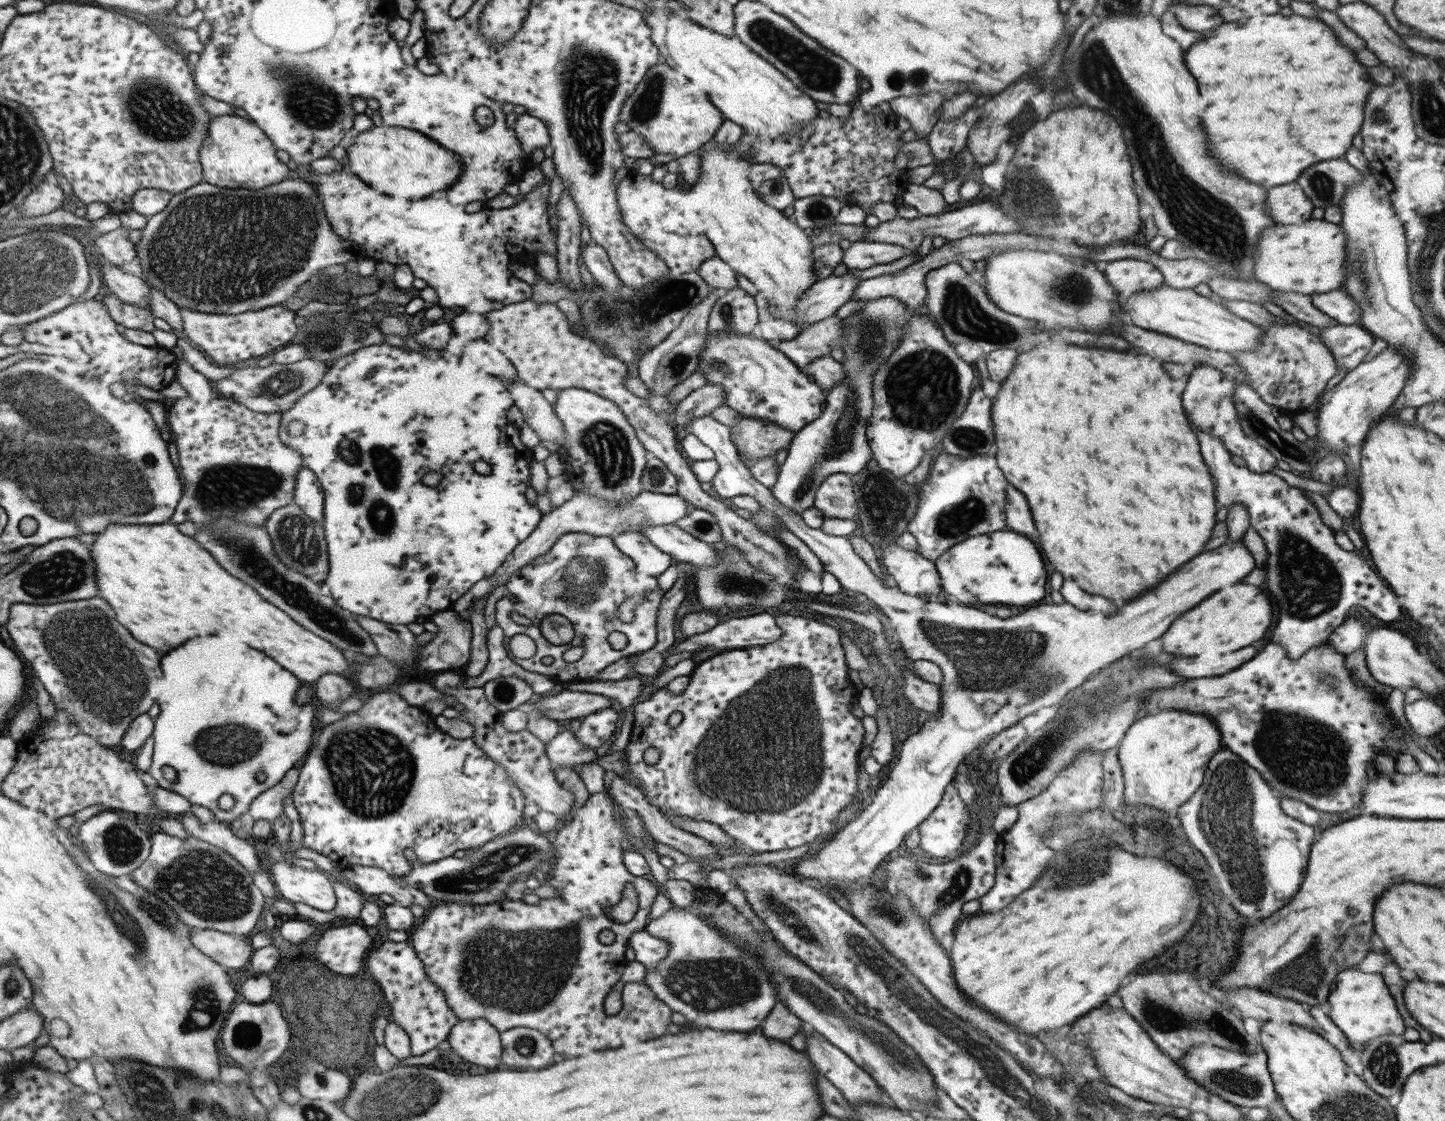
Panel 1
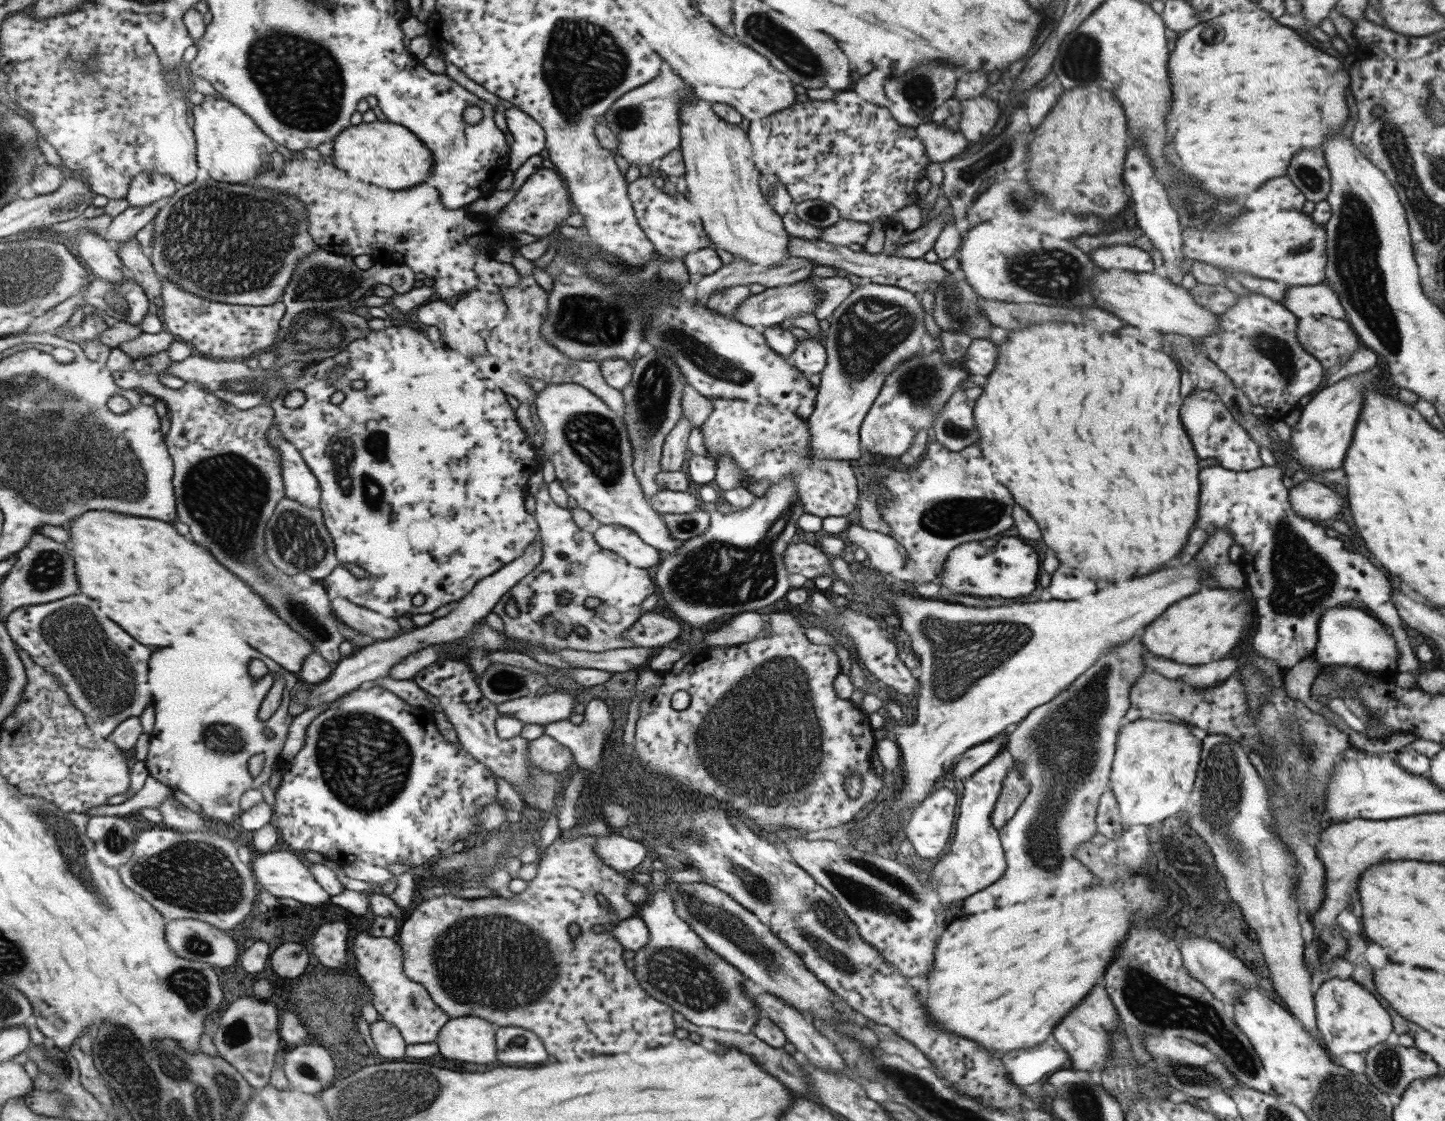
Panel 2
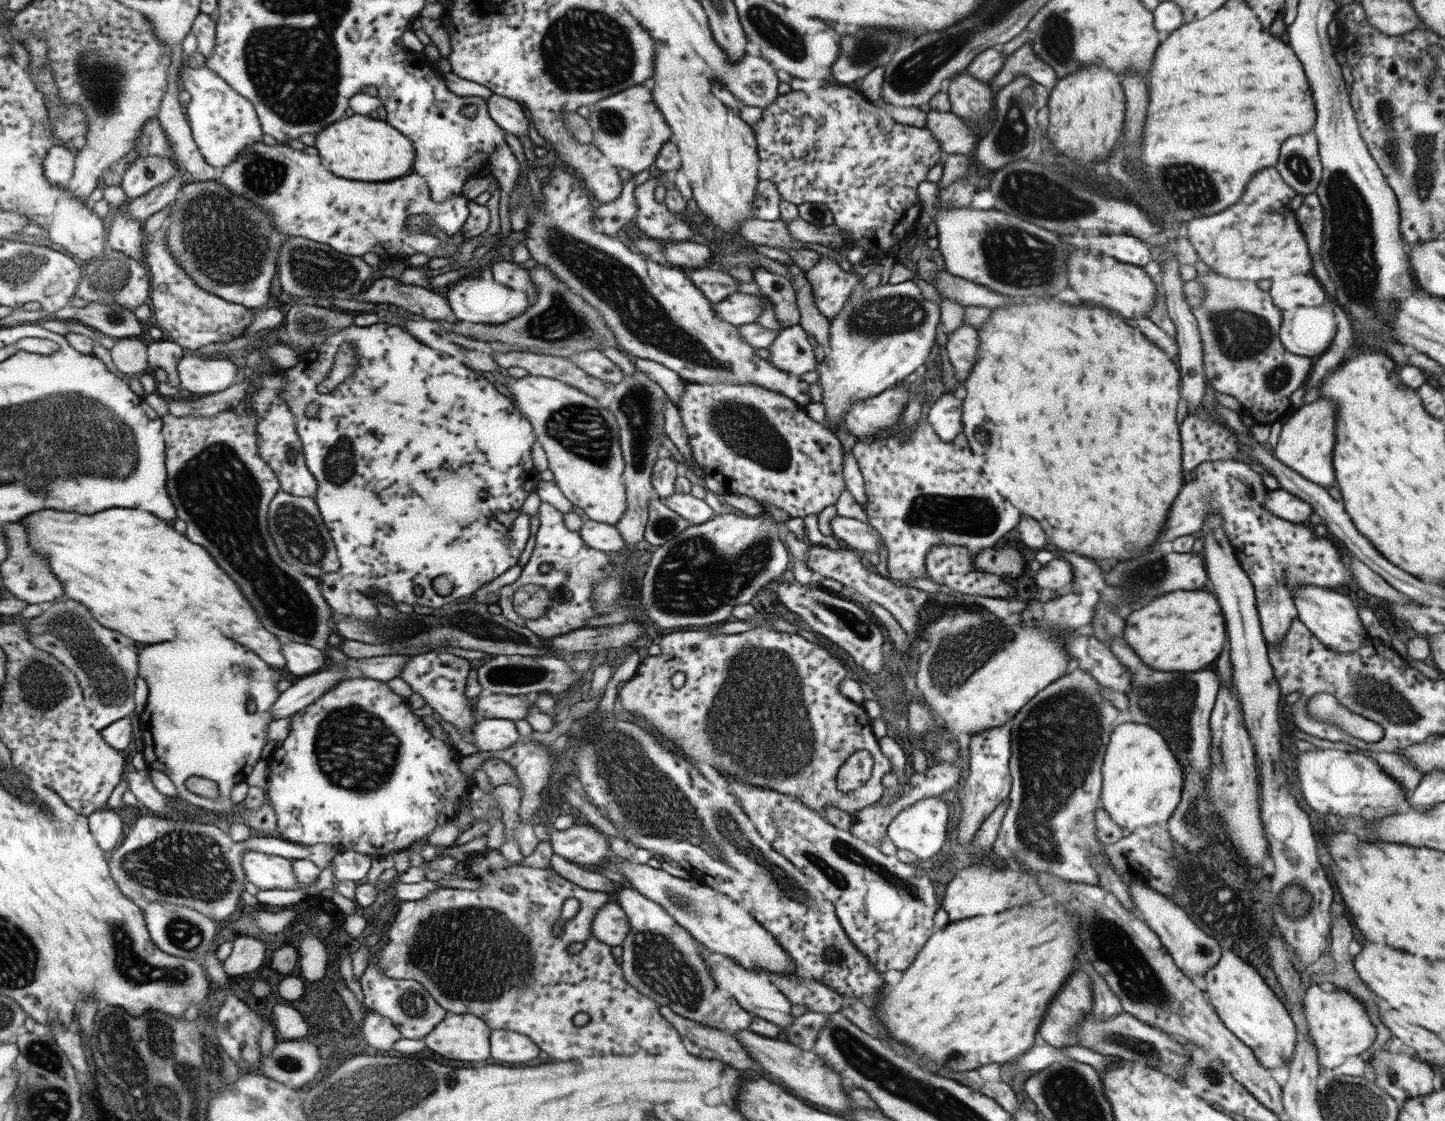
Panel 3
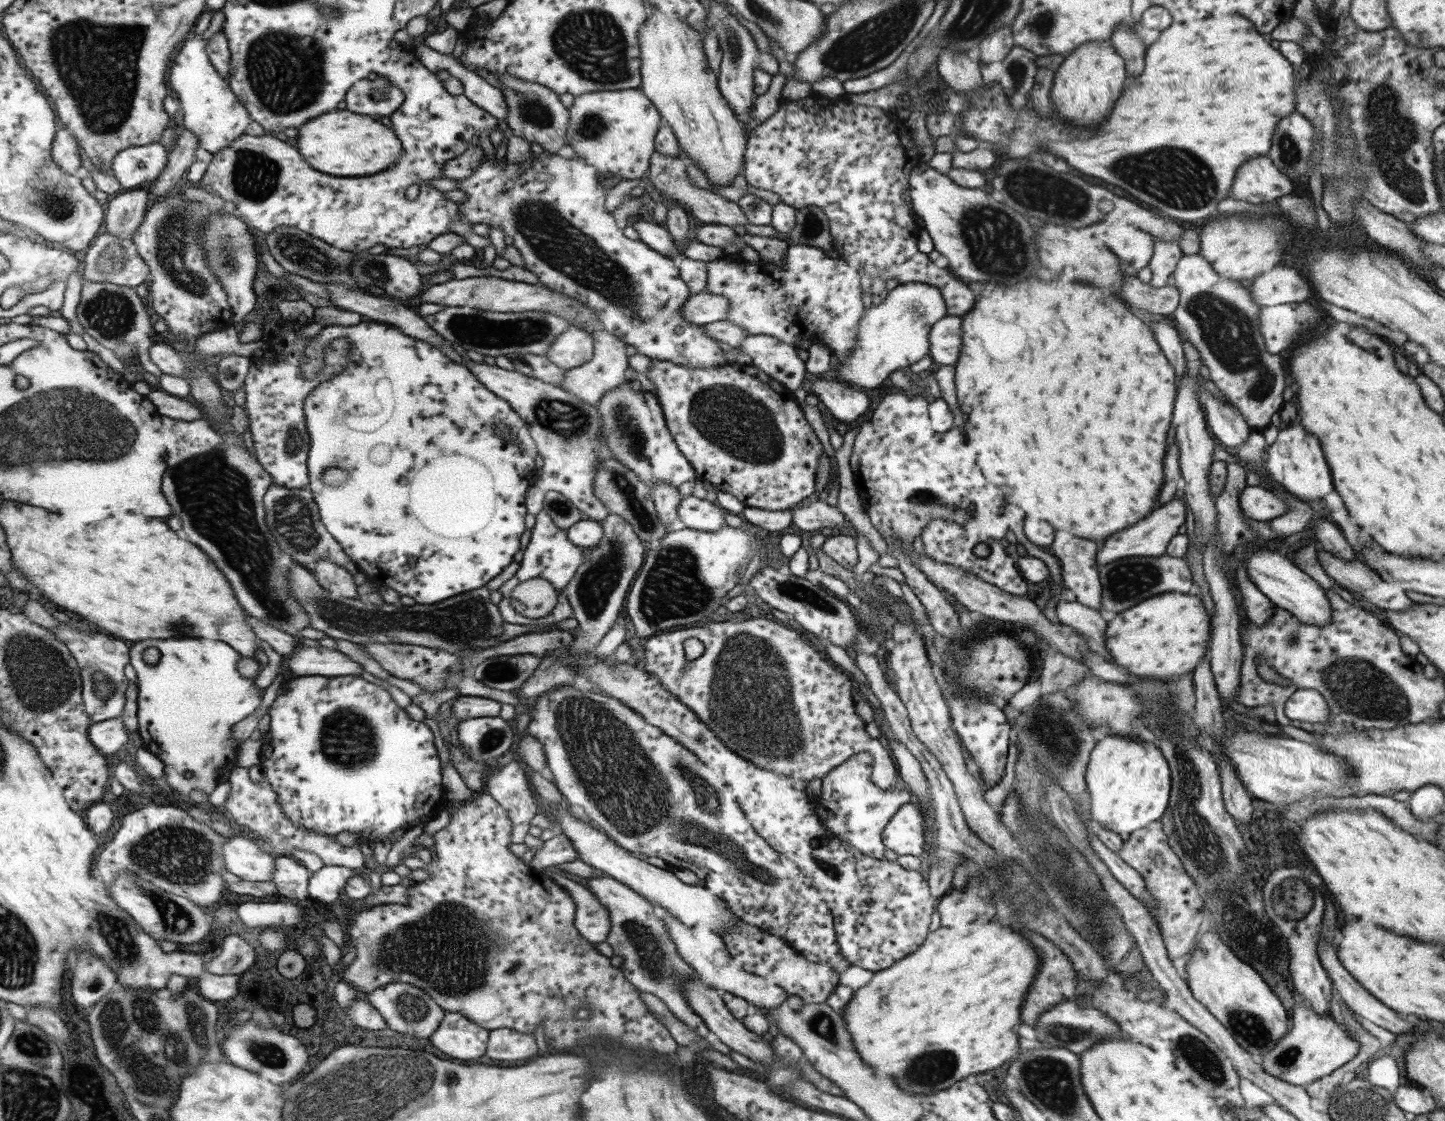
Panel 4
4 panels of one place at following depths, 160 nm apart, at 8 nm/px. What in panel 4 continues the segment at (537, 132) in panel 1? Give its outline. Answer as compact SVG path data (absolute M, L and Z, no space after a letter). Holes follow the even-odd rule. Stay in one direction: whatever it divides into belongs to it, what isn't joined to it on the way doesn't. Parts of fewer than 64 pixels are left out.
M421 42L418 43L417 54L421 57L421 62L430 71L441 67L448 70L452 76L456 76L463 81L463 85L465 85L464 96L467 96L469 100L478 104L480 108L487 110L497 119L504 120L506 123L509 122L509 104L505 101L505 96L499 88L489 84L485 78L481 78L475 71L462 65L452 55L440 56L436 54L431 46Z

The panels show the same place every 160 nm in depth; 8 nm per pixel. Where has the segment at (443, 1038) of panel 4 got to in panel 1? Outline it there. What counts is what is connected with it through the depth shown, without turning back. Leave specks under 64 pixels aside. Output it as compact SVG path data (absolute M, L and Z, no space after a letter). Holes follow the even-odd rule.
M487 1019L460 1021L453 1027L448 1042L451 1050L473 1064L495 1068L503 1062L504 1045L500 1029Z

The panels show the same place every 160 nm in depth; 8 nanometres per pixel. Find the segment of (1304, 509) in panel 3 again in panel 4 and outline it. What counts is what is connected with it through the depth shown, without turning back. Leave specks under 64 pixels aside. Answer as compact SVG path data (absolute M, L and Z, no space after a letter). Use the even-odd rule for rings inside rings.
M1245 485L1238 494L1238 506L1251 520L1269 521L1287 513L1285 500L1258 486Z

